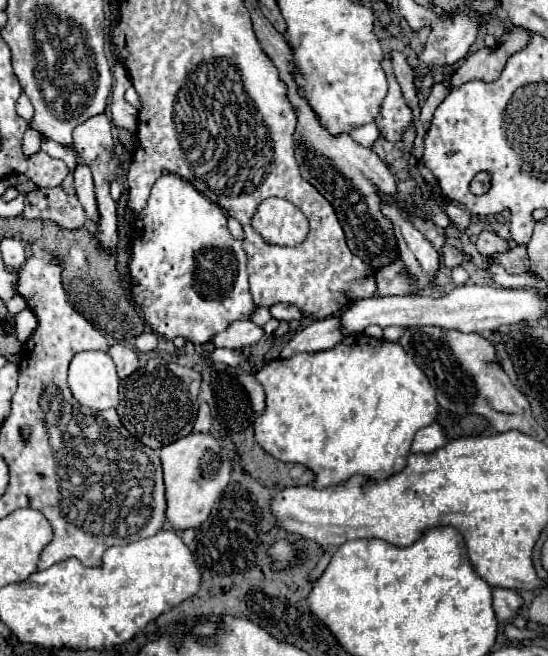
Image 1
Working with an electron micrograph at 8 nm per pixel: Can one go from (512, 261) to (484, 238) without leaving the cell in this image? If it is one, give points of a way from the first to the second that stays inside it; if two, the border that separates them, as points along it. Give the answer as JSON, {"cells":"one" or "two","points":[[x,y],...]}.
{"cells":"two","points":[[490,260],[494,255],[509,253],[509,251],[512,248]]}

